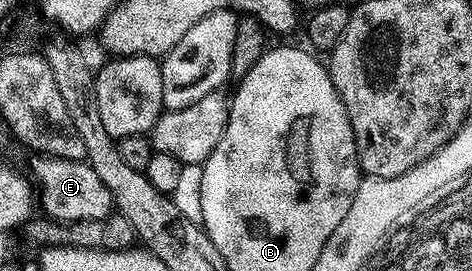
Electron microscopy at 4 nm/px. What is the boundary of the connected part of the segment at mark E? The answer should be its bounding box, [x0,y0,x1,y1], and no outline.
[30,155,114,223]

